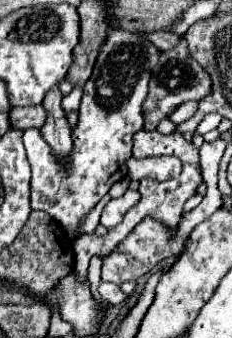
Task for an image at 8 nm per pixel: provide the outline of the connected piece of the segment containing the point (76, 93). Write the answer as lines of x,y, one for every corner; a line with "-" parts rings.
73,87
73,91
71,91
67,97
63,97
61,109
65,109
65,115
71,113
71,111
79,111
81,95
83,95
83,89
81,89
81,87

